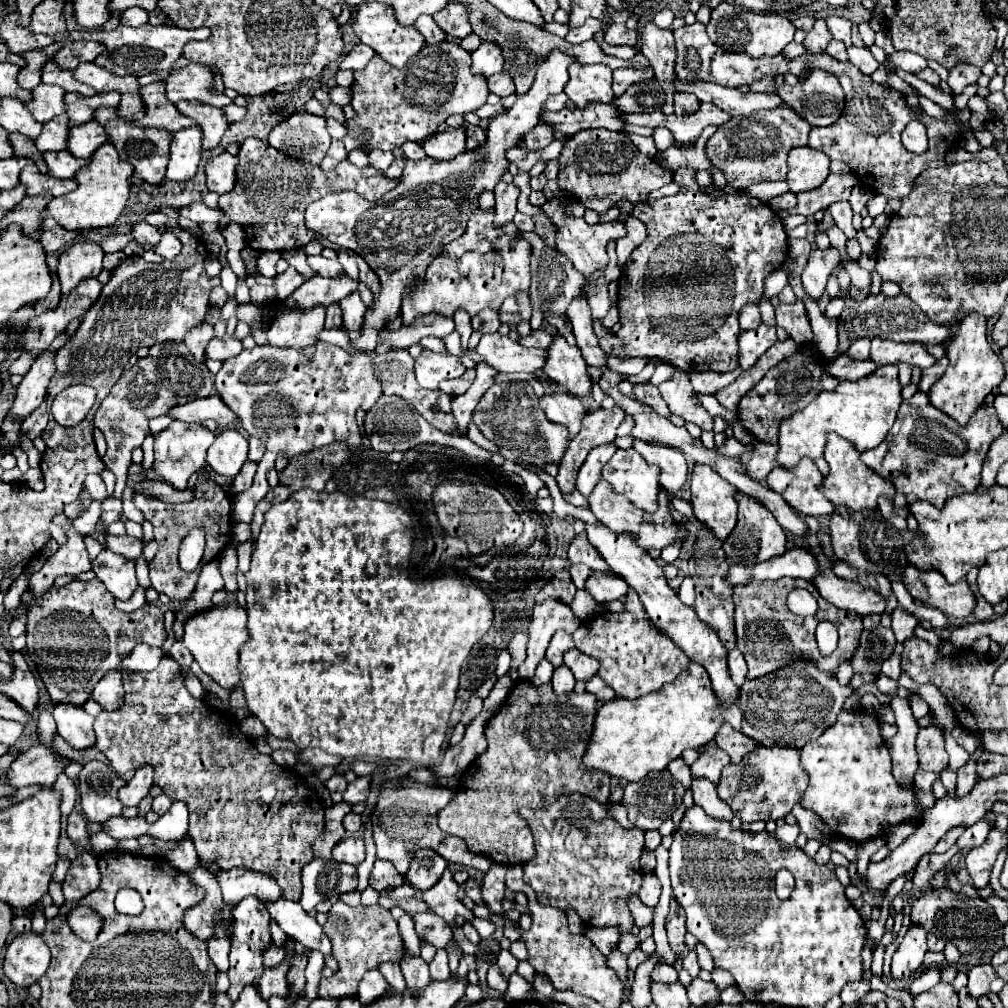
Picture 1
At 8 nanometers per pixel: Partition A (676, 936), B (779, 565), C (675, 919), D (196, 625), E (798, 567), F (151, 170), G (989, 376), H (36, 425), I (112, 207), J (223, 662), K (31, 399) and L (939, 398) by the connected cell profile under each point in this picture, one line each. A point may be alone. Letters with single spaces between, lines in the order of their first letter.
A C
B E
D J
F
G L
H
I
K

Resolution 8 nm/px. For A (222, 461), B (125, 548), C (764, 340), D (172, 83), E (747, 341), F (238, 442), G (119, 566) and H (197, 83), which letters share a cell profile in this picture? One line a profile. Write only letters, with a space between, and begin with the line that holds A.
A F
B
C E
D H
G

